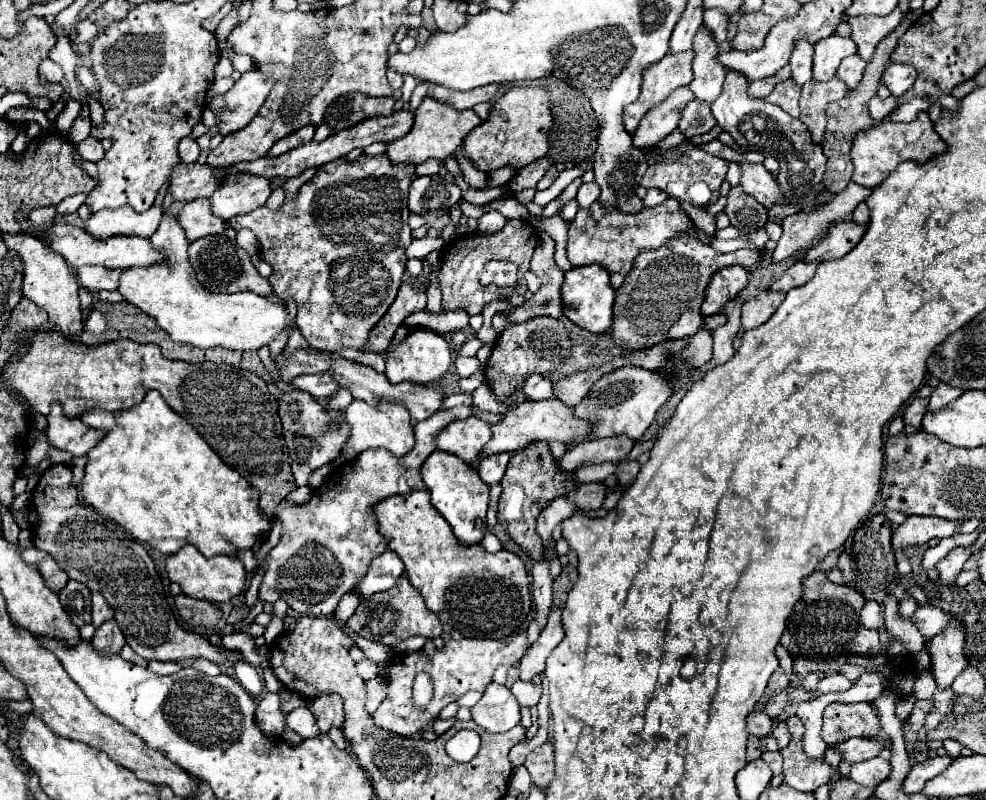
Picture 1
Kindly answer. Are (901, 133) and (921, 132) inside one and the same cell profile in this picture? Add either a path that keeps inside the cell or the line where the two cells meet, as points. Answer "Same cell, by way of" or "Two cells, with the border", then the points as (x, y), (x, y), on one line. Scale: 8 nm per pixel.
Same cell, by way of (907, 127)

